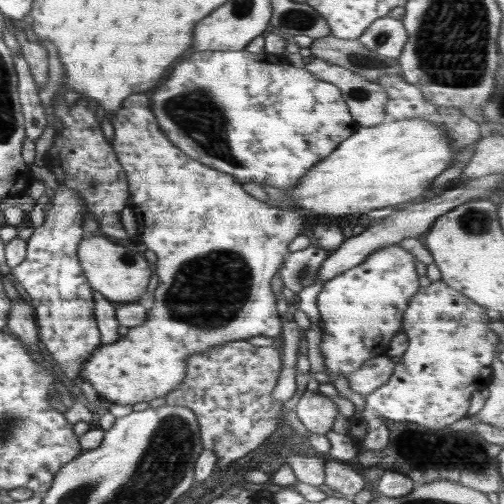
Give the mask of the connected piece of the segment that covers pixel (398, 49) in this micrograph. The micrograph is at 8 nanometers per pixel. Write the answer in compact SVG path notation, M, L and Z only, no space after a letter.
M388 14L372 22L357 39L366 48L389 59L397 59L404 50L404 44L408 42L408 33L401 20Z

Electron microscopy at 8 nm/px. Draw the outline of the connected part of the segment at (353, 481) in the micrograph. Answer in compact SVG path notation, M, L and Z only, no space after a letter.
M330 460L325 462L325 484L336 492L352 498L366 486L366 481L354 463Z

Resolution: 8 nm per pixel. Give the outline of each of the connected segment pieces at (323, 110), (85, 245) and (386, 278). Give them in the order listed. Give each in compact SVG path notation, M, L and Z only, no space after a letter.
M242 49L239 51L204 51L192 54L188 60L184 60L182 64L178 64L174 68L172 76L162 86L158 86L156 92L154 92L154 96L152 96L151 108L154 110L154 114L156 114L156 120L158 120L160 130L166 134L168 140L181 152L186 152L186 156L190 156L194 160L198 160L201 164L210 166L210 168L222 170L226 174L232 174L241 184L245 182L256 182L260 185L268 184L268 186L274 186L278 189L292 191L296 184L298 184L298 180L304 174L308 173L312 166L316 166L324 158L327 158L360 126L352 118L347 104L342 99L340 89L335 84L320 80L305 68L297 68L290 62L286 62L286 60L283 55L266 53L265 50L262 53L252 53L248 49Z
M102 235L82 237L78 243L78 261L81 270L88 279L93 290L100 292L104 298L115 305L138 301L148 288L148 280L152 276L150 263L142 252L129 251L110 238Z
M399 244L386 245L376 252L370 252L361 264L324 283L317 298L322 330L319 347L324 357L324 372L326 371L332 381L336 380L338 375L348 378L364 361L386 354L394 335L401 330L404 310L410 304L410 298L420 290L416 260L412 252Z

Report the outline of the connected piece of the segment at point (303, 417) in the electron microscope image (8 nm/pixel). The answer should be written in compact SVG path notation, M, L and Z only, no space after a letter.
M304 390L294 411L298 420L312 434L325 435L334 426L338 416L338 406L319 391Z

